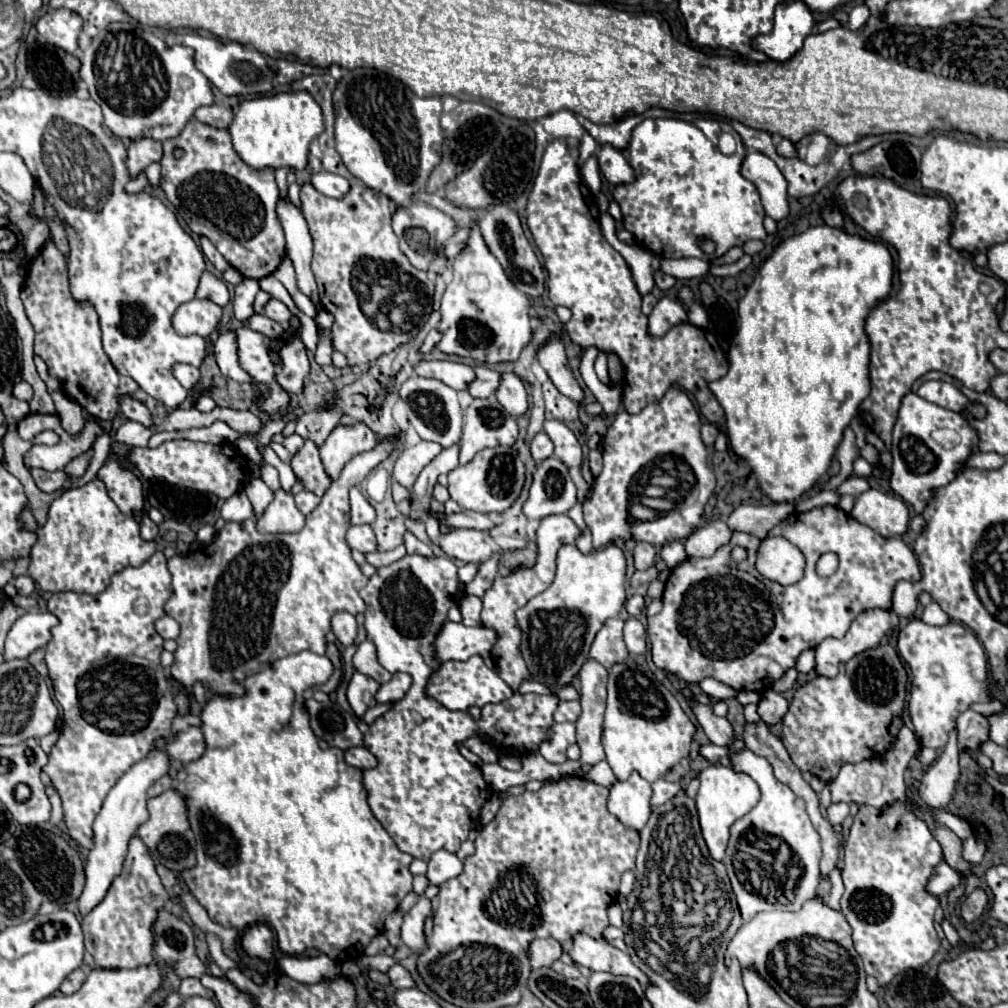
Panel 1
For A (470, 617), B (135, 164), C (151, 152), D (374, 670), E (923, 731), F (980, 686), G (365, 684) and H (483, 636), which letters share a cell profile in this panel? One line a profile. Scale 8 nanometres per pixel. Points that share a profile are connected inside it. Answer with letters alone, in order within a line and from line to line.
A
B C
D
E F
G
H

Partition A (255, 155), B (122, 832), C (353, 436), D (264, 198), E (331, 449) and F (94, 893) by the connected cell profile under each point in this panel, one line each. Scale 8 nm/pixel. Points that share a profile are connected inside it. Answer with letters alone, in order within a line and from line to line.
A
B F
C E
D

